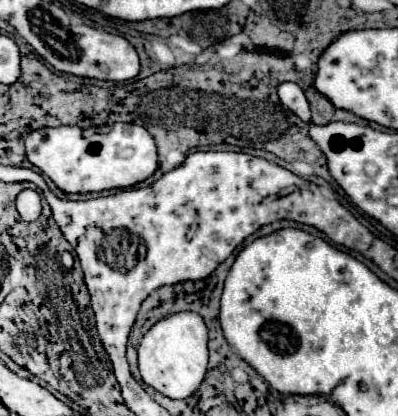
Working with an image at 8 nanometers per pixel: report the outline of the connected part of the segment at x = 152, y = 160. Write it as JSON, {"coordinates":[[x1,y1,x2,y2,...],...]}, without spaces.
{"coordinates":[[105,124,97,128,77,128,77,126,59,126,59,128,43,128,35,130,25,140,27,160,39,168,45,176,49,176,55,186,67,194,87,194,87,192,103,192,111,188,129,188,137,182,149,178,157,168,157,148,151,134,137,124]]}

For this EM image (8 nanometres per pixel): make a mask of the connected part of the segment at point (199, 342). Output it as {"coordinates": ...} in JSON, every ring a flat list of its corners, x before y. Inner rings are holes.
{"coordinates":[[195,312,189,314,189,326,187,320,177,324,177,314,159,320,139,342,139,372,147,386,155,388,167,398,183,400,189,398,199,384,203,382,203,366,207,370,207,326,203,318],[191,326,191,330,189,330],[197,356,203,358,203,364,197,364]]}

